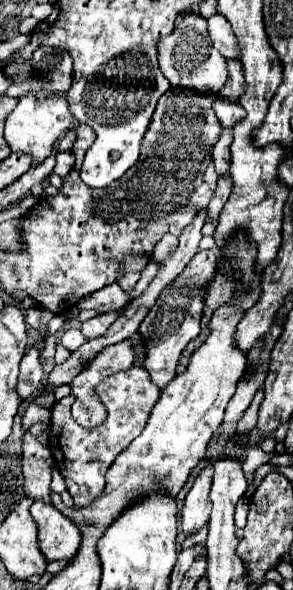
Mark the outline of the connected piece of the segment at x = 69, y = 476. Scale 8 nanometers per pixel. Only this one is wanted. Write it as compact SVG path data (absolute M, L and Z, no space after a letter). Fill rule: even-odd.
M138 367L138 371L120 371L106 377L96 387L96 393L104 403L108 417L102 425L94 429L84 429L72 419L70 407L74 403L74 397L64 397L52 405L48 445L50 445L50 451L58 451L58 453L52 453L52 457L56 459L56 465L62 477L66 479L66 489L74 499L76 511L84 509L86 505L92 505L94 499L102 495L106 487L108 467L118 457L118 453L126 449L130 441L142 433L148 421L148 415L160 397L160 389L156 389L156 385L152 383L144 367Z

